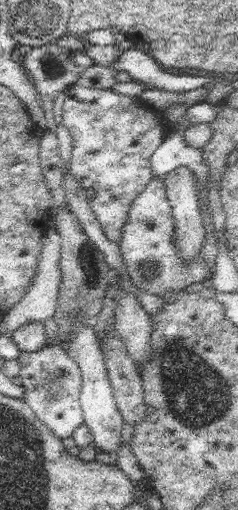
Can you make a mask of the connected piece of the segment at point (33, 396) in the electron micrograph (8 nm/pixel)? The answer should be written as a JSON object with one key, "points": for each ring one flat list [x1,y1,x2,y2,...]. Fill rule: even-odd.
{"points":[[60,343,44,346,37,352,20,352,20,384,25,388,23,402,31,407,37,416,59,439,72,436,84,422,80,396,82,393,82,374,78,365,69,357]]}

